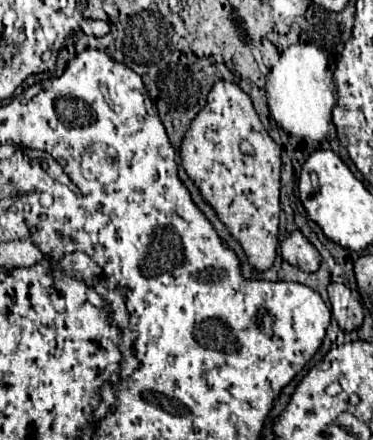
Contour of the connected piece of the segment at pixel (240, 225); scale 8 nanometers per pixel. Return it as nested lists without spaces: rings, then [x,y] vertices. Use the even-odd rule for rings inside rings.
[[[223,79],[213,83],[205,107],[183,137],[181,165],[203,201],[213,207],[231,237],[239,241],[251,267],[267,271],[277,255],[281,151],[261,125],[249,95],[239,85]],[[243,141],[251,145],[251,155],[241,151]]]

